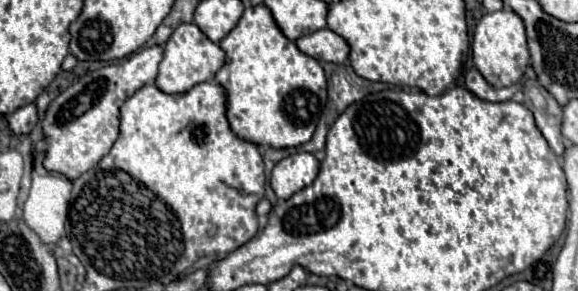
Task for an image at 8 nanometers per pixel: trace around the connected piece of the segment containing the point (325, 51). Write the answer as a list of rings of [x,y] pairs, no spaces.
[[[321,28],[313,34],[307,34],[307,36],[301,36],[297,40],[297,48],[319,60],[319,62],[333,62],[333,64],[343,64],[349,56],[349,46],[347,42],[337,36],[335,32],[331,32],[329,28]]]

